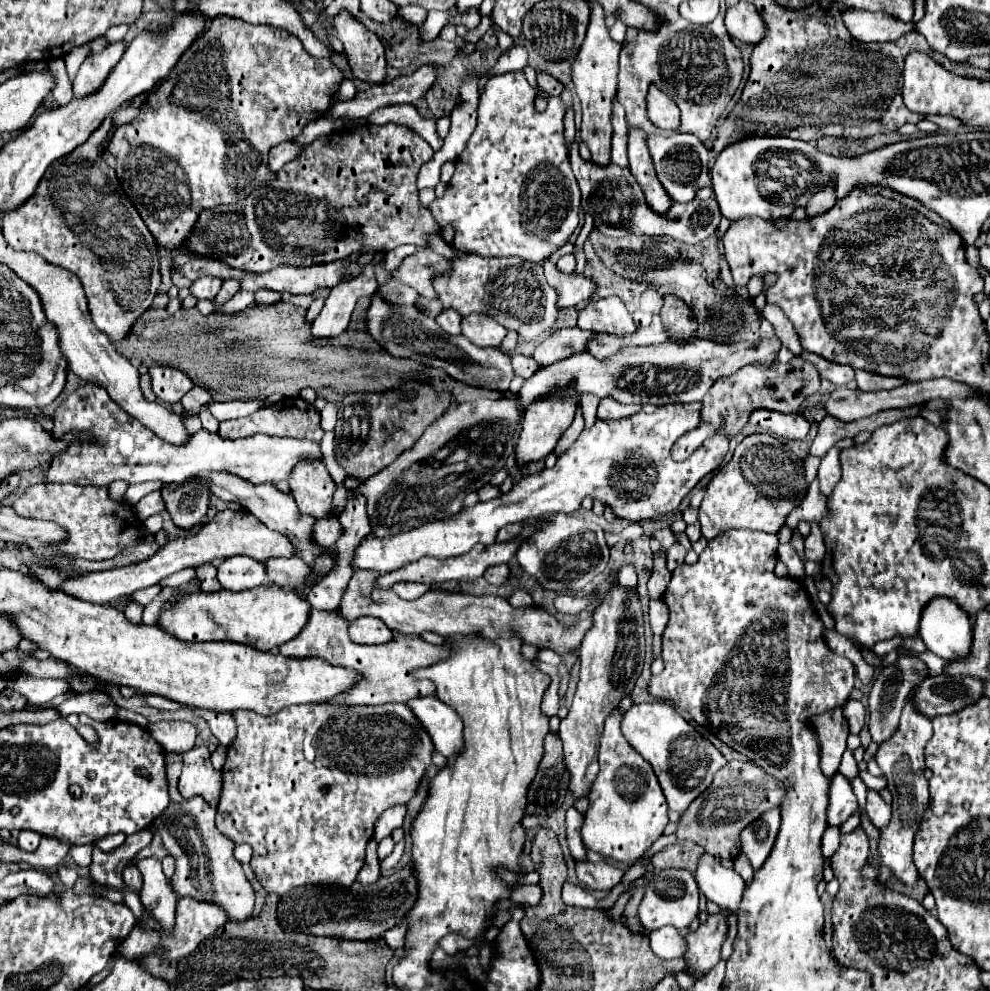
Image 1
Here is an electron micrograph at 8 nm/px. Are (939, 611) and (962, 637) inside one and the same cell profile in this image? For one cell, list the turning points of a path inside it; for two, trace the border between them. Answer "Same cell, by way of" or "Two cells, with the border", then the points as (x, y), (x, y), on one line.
Same cell, by way of (947, 626)

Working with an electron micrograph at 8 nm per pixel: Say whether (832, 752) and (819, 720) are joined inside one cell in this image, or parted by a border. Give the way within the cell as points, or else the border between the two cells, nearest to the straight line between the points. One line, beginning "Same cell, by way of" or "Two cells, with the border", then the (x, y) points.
Same cell, by way of (829, 735)

